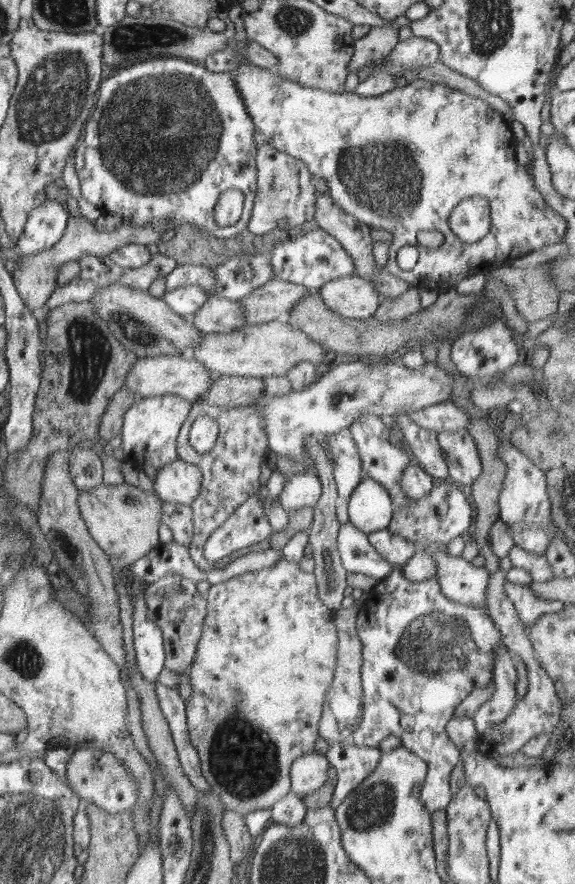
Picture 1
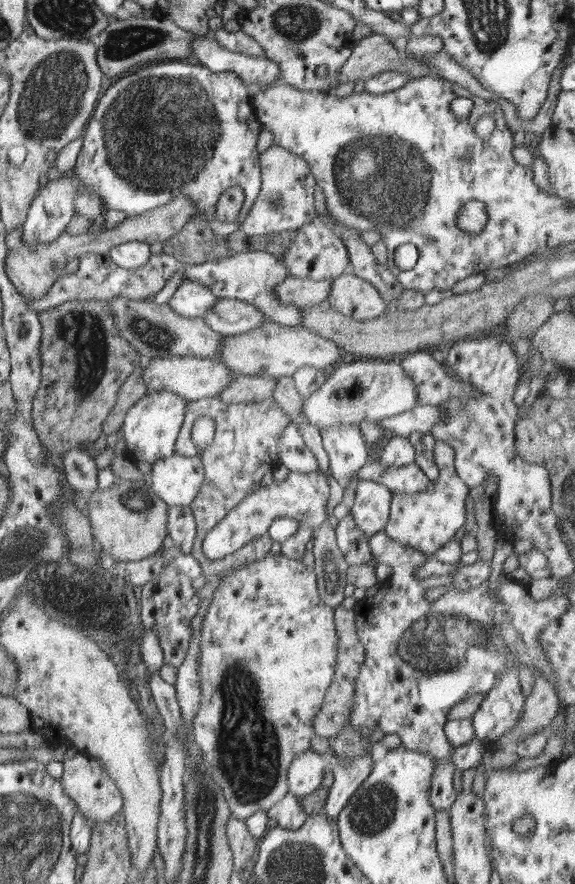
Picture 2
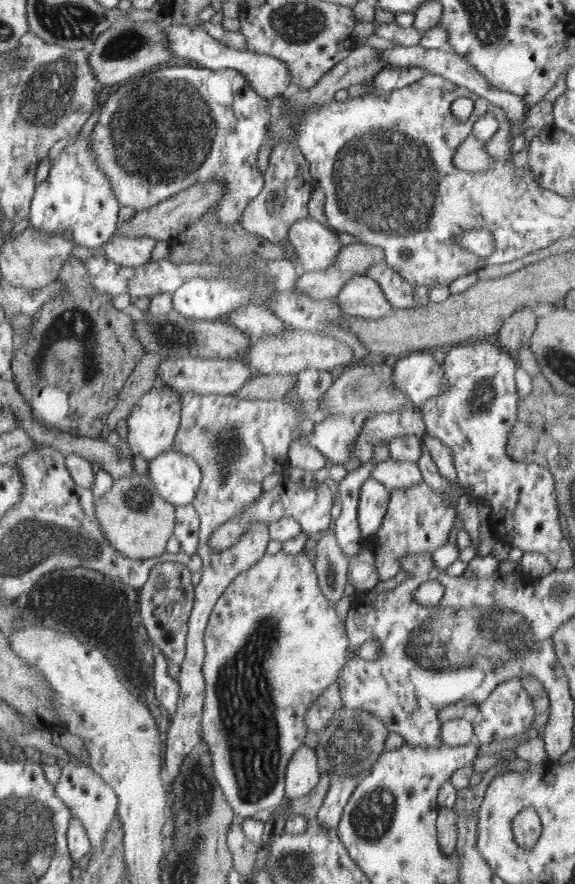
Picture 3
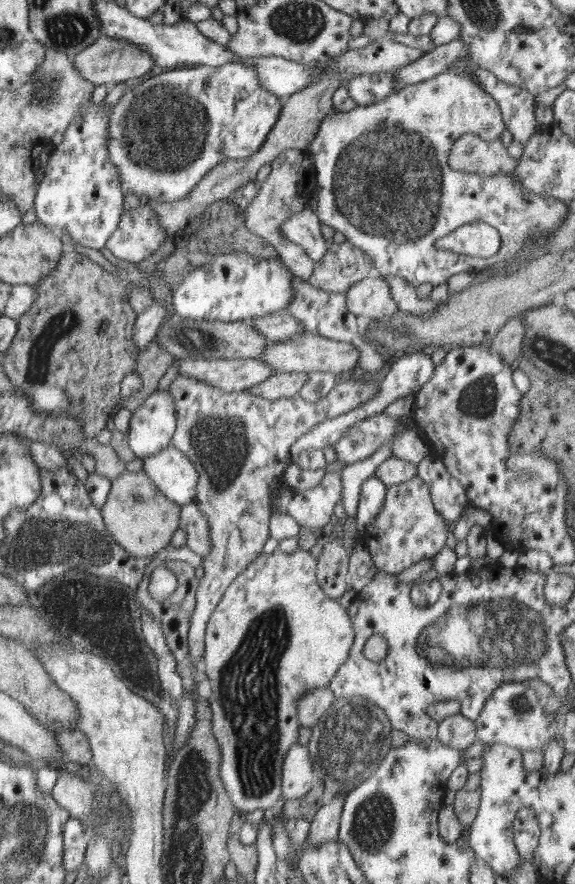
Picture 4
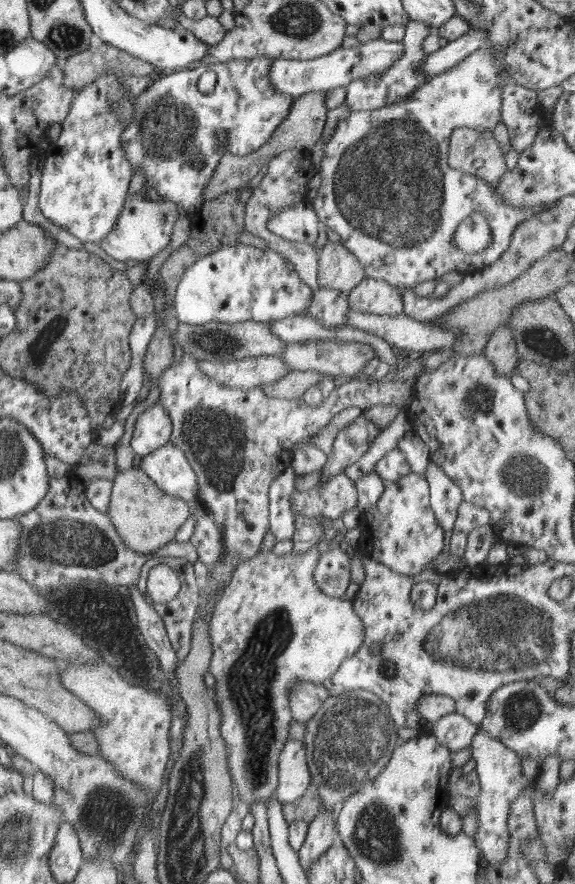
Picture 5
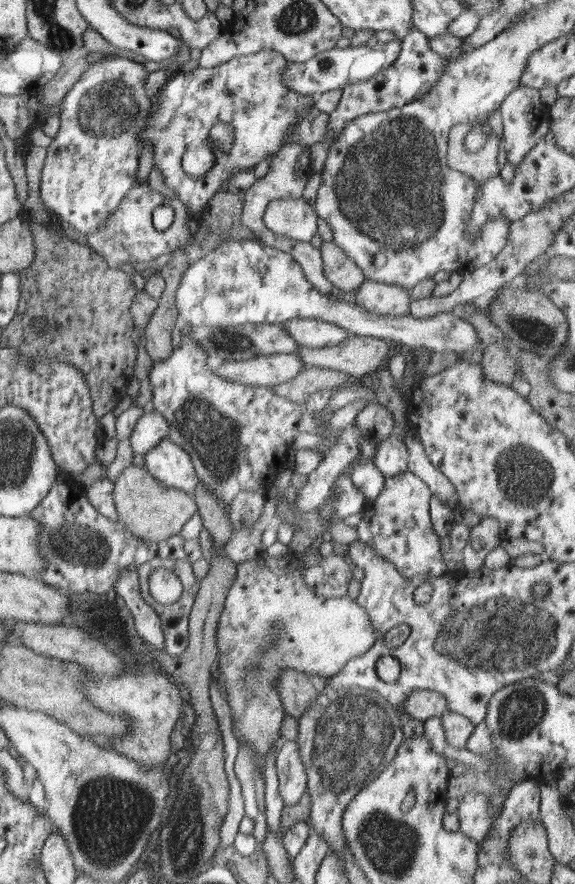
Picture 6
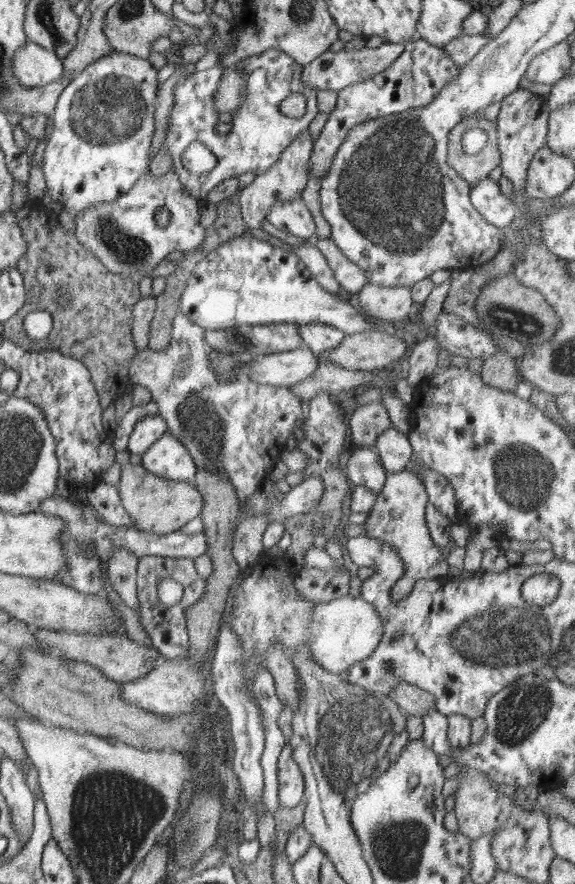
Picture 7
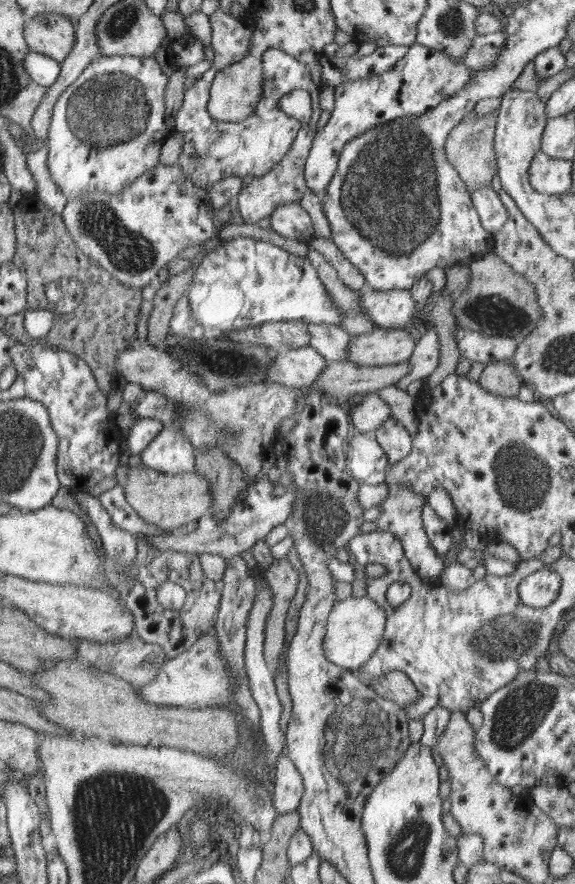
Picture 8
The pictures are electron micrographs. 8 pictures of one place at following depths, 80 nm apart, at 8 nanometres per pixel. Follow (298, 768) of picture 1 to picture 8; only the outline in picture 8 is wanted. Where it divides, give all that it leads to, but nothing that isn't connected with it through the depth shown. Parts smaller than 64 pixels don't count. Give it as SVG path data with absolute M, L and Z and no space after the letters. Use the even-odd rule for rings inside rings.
M288 754L280 757L275 766L273 805L277 814L297 811L303 797L304 785L301 774Z

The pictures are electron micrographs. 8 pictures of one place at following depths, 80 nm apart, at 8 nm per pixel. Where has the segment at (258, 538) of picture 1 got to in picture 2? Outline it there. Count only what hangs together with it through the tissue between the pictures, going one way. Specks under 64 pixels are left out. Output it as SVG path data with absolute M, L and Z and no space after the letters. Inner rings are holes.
M292 471L278 483L260 487L249 494L238 506L235 506L219 523L206 535L202 544L204 555L209 560L220 560L237 552L244 545L256 541L262 535L268 534L269 527L276 517L290 517L300 520L299 528L305 527L316 530L328 517L326 504L330 496L330 486L324 474L319 471L299 473Z

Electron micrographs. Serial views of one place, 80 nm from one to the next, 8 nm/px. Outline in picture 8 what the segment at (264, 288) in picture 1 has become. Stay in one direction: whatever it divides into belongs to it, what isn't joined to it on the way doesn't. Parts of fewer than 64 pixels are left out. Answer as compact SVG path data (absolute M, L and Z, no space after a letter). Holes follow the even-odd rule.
M314 238L311 245L335 268L338 278L352 290L362 290L366 286L365 276L354 266L329 238Z

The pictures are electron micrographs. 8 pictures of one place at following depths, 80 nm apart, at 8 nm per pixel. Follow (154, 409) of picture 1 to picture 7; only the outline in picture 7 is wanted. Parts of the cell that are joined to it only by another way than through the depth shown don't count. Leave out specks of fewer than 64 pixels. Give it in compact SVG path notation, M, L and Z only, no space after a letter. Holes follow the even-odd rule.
M159 414L145 416L135 423L127 449L132 454L143 455L167 430L167 422Z

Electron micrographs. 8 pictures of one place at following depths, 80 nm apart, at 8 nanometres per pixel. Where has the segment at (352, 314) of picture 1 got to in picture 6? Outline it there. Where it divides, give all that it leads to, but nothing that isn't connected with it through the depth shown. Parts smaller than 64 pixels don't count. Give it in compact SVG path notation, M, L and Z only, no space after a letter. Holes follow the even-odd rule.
M365 279L349 299L365 311L394 316L408 314L412 302L409 290L370 279Z

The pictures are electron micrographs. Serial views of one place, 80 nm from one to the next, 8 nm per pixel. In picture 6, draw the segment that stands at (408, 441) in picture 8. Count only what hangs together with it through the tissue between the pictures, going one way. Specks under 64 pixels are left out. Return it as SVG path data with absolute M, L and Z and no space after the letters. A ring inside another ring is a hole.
M393 433L380 441L373 463L385 478L392 478L407 471L408 455L408 449L402 437Z

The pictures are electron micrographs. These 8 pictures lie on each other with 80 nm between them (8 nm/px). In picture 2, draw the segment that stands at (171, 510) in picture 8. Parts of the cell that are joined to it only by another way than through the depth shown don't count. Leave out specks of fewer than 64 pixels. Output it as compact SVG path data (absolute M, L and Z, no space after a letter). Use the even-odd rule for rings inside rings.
M120 479L108 489L96 489L86 499L93 538L112 559L139 563L162 552L168 534L168 504L150 486Z

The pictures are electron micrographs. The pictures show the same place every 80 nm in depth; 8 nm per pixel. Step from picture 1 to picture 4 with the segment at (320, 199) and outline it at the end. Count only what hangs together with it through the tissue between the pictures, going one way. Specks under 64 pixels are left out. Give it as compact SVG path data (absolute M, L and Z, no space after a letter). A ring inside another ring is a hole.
M384 275L382 278L389 284L392 298L401 313L422 316L430 314L437 307L436 302L430 298L418 299L416 286L398 275Z

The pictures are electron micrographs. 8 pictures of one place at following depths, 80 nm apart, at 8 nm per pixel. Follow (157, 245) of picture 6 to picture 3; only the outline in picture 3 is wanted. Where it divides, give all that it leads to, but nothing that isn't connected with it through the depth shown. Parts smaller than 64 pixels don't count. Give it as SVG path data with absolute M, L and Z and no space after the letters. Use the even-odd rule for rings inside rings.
M114 233L104 244L105 254L120 266L142 266L151 260L150 252L156 246L157 241L149 236L126 238Z

